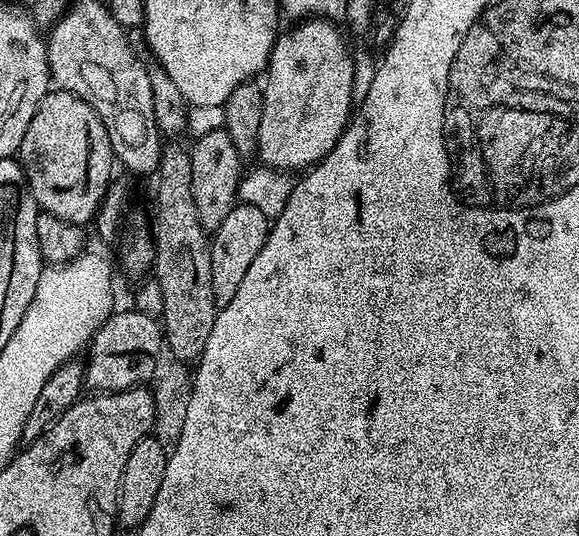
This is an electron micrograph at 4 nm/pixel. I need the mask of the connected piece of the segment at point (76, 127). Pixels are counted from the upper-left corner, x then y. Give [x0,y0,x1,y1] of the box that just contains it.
[18,89,114,225]

